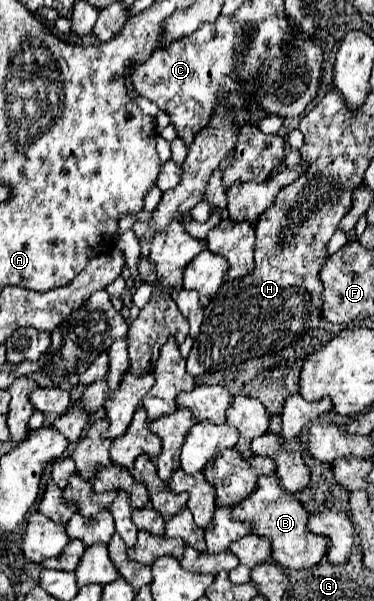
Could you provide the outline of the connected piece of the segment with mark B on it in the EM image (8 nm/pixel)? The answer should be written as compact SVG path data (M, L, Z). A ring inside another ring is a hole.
M260 476L256 490L232 508L232 518L252 524L252 534L264 536L272 544L272 560L286 572L304 570L316 566L328 552L328 542L324 536L314 536L306 530L308 514L294 498L294 494L280 488L276 476Z

